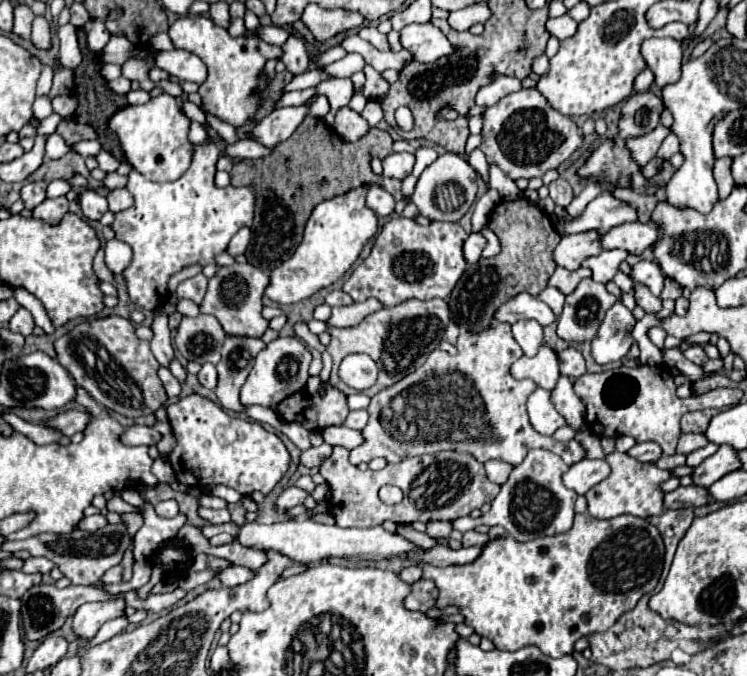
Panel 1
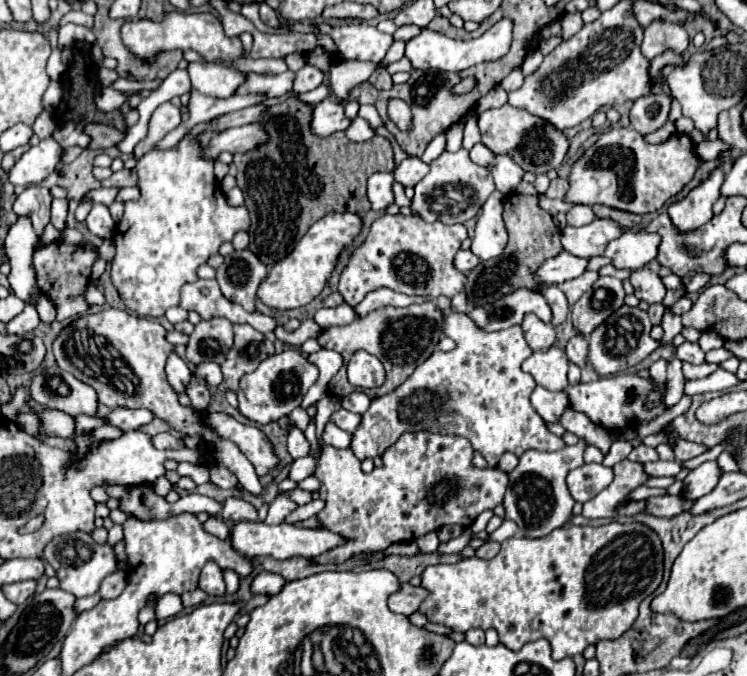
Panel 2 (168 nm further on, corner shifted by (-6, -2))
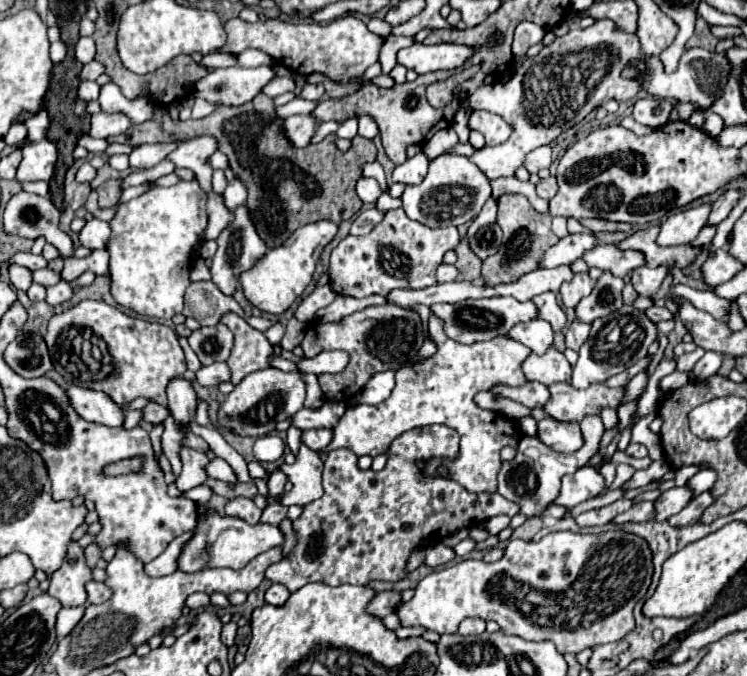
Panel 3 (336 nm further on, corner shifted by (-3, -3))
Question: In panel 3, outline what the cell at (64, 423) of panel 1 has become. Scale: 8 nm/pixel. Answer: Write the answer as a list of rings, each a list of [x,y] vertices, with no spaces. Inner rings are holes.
[[[149,403],[145,409],[143,409],[143,419],[157,425],[157,423],[163,423],[165,417],[169,417],[169,409],[163,407],[163,405],[157,405],[157,403]]]

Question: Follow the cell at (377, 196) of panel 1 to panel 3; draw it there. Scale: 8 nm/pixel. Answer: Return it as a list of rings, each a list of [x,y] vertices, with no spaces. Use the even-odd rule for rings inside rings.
[[[361,177],[361,179],[357,181],[357,195],[359,195],[359,199],[361,199],[363,203],[375,203],[381,193],[383,193],[383,191],[381,191],[381,187],[379,187],[379,183],[377,183],[375,179]]]

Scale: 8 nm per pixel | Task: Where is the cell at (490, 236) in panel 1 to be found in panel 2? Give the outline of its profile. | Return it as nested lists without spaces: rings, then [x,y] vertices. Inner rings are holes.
[[[494,190],[484,202],[482,214],[476,224],[476,234],[472,238],[470,250],[482,260],[500,256],[500,252],[504,252],[508,242],[508,234],[502,220],[502,210],[504,210],[502,198],[504,196],[498,190]]]

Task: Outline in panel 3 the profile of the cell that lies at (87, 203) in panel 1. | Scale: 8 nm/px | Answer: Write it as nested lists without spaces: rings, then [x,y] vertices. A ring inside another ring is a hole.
[[[89,219],[85,223],[85,227],[81,229],[79,233],[79,243],[87,249],[105,249],[107,241],[109,241],[109,225],[105,221],[99,221],[99,219]]]

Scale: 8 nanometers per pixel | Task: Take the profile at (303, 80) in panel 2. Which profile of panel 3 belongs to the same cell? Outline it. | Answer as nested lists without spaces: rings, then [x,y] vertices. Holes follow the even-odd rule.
[[[305,83],[303,93],[301,93],[301,97],[307,99],[307,101],[321,101],[323,95],[325,95],[325,87],[323,85],[309,85],[309,83]]]

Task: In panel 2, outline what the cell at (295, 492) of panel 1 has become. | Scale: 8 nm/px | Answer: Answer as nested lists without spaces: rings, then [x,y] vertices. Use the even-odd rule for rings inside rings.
[[[280,494],[268,508],[268,516],[266,516],[266,522],[268,524],[280,524],[290,512],[294,512],[298,508],[298,504],[288,496],[288,494]]]

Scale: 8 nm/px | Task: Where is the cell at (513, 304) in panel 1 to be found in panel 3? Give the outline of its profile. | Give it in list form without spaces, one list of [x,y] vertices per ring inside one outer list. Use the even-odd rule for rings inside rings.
[[[493,297],[493,299],[465,299],[461,303],[433,305],[431,313],[445,321],[445,335],[457,343],[477,343],[487,341],[497,335],[505,335],[515,323],[531,321],[537,317],[537,307],[533,301],[517,301],[513,297]]]

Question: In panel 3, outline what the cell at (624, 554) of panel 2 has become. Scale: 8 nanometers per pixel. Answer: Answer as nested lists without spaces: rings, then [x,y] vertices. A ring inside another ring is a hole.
[[[555,531],[541,541],[511,539],[503,559],[485,563],[479,559],[465,559],[453,567],[435,571],[419,581],[415,595],[405,603],[397,615],[401,627],[421,625],[439,635],[457,633],[457,627],[467,617],[481,617],[497,621],[499,627],[527,641],[553,641],[559,653],[579,653],[587,647],[623,639],[635,629],[633,607],[645,597],[653,575],[651,551],[645,541],[625,531],[607,531],[601,535],[583,535],[571,531]]]

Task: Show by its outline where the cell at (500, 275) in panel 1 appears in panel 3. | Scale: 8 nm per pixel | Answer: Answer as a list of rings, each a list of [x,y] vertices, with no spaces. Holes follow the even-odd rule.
[[[501,195],[497,199],[499,213],[497,213],[497,225],[503,231],[503,245],[501,249],[487,257],[483,261],[483,279],[487,285],[497,285],[497,283],[511,283],[523,277],[525,273],[531,273],[537,269],[543,253],[553,247],[559,237],[551,231],[551,215],[549,213],[537,213],[527,197],[523,195]]]

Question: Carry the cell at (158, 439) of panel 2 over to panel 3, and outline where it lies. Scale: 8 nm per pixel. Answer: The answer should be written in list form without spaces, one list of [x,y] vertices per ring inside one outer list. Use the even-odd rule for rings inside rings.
[[[183,447],[181,449],[181,461],[185,471],[177,477],[175,484],[179,487],[179,491],[187,491],[193,489],[197,485],[203,485],[207,481],[207,471],[205,467],[209,465],[209,457],[205,453],[199,453],[195,449]]]

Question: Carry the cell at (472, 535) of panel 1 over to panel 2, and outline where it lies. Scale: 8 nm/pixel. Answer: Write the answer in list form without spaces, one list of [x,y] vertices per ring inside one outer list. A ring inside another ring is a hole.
[[[488,540],[488,542],[484,542],[484,544],[476,550],[476,556],[478,556],[478,558],[494,558],[494,556],[498,554],[498,550],[500,550],[500,544]]]

